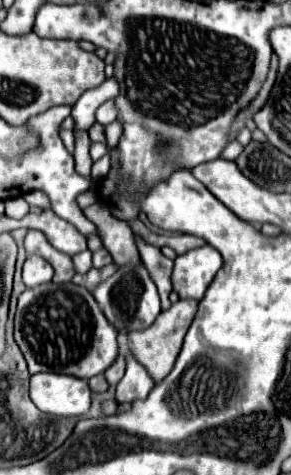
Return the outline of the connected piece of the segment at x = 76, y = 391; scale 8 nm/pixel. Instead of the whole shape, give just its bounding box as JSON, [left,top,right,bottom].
[31,372,91,416]

